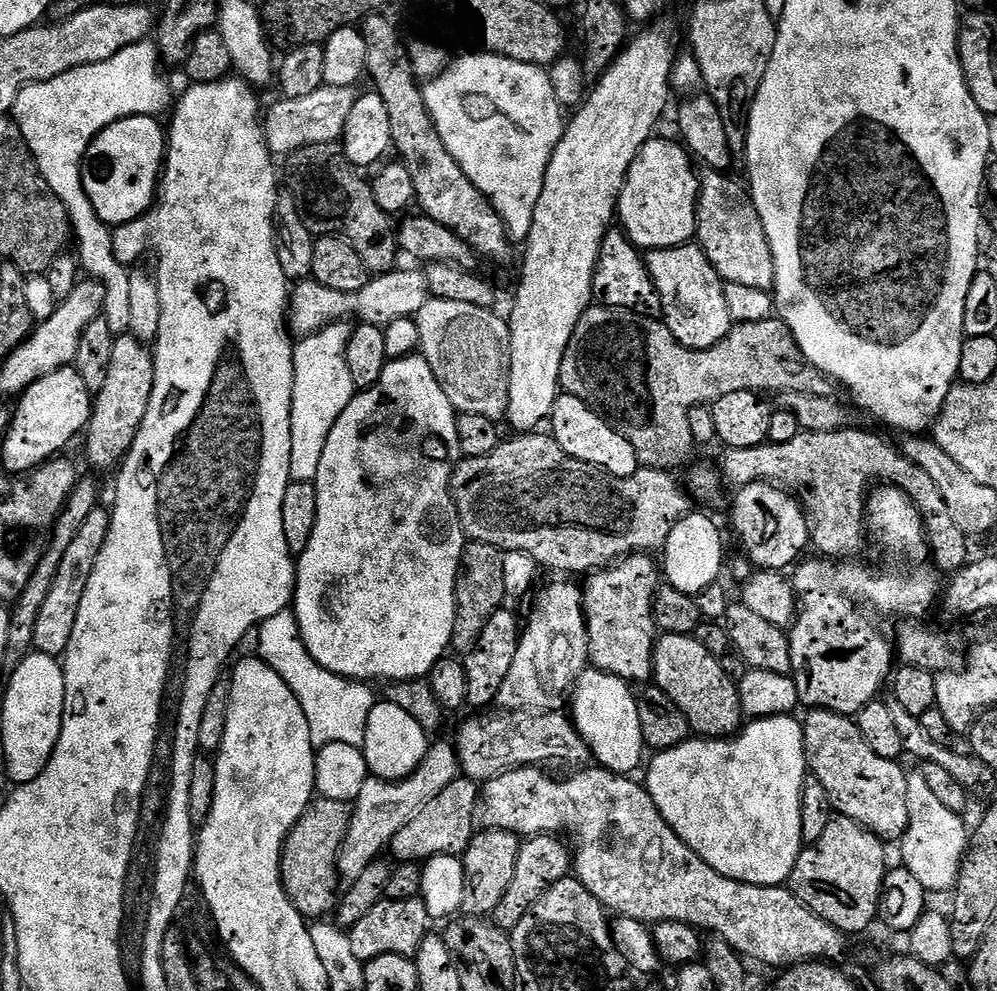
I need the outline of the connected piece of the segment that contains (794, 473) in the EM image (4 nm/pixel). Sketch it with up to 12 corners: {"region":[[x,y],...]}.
{"region":[[850,426],[724,448],[725,485],[767,482],[804,505],[810,544],[852,558],[866,489],[916,504],[941,573],[969,563],[930,474]]}

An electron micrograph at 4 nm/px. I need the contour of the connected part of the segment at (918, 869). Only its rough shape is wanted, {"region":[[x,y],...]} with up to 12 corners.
{"region":[[908,772],[898,844],[925,893],[955,889],[970,828]]}

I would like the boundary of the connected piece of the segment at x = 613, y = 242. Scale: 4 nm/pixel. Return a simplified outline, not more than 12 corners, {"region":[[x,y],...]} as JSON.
{"region":[[623,231],[602,238],[592,298],[655,317],[645,257]]}

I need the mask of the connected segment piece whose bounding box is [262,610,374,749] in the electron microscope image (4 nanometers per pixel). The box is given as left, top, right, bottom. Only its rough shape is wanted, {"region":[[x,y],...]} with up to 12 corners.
{"region":[[295,611],[262,632],[268,665],[304,705],[313,745],[363,749],[374,703],[327,672]]}

